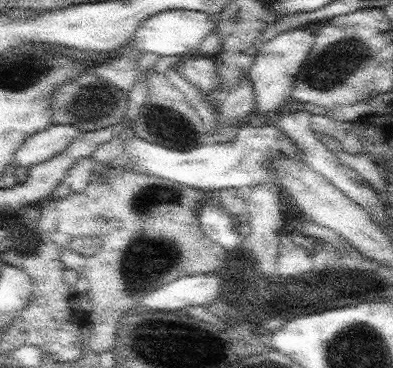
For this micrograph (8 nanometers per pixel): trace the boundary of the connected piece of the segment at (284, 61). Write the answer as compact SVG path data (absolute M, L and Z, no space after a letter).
M295 28L287 32L279 33L276 37L259 44L249 77L255 87L255 108L257 114L268 117L269 112L280 113L285 102L291 98L291 92L295 86L297 73L301 70L303 62L307 60L313 44L315 44L314 30L309 28Z

